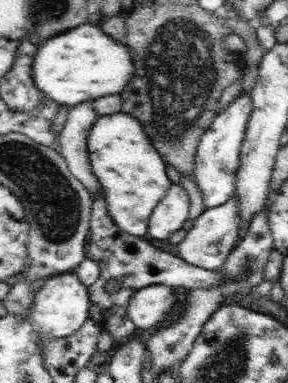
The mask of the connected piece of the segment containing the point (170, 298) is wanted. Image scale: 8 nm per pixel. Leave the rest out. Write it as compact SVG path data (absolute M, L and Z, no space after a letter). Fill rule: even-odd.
M154 284L145 286L134 294L127 307L127 313L140 332L158 326L158 322L162 322L172 308L177 309L178 304L172 286Z

